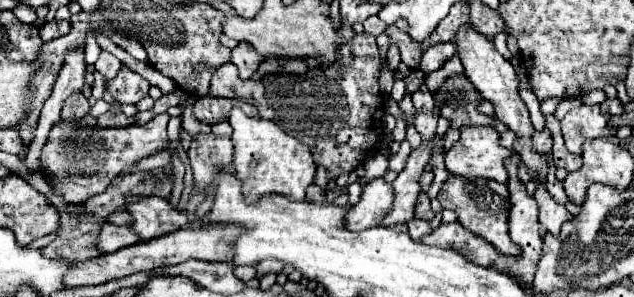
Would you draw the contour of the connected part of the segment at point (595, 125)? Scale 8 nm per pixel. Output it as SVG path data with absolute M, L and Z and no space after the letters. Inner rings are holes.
M580 104L572 108L562 120L562 136L566 142L566 148L574 154L578 154L578 140L586 138L608 138L616 134L616 128L608 128L608 114L600 110L598 104L586 106Z

